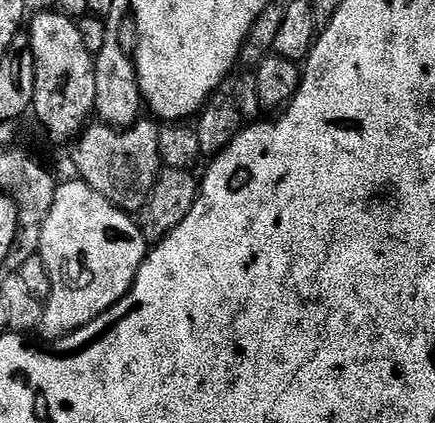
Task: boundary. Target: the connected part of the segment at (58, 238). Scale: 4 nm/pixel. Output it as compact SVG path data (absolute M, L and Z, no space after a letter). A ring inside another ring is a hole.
M72 178L68 184L60 183L55 190L49 218L45 218L43 223L37 253L45 262L45 270L49 270L49 278L53 281L53 290L45 301L43 320L38 327L38 331L43 332L42 339L47 342L60 340L93 322L100 314L109 311L118 300L125 298L148 251L147 239L128 213L115 208L104 196L97 194L97 190L78 178Z

